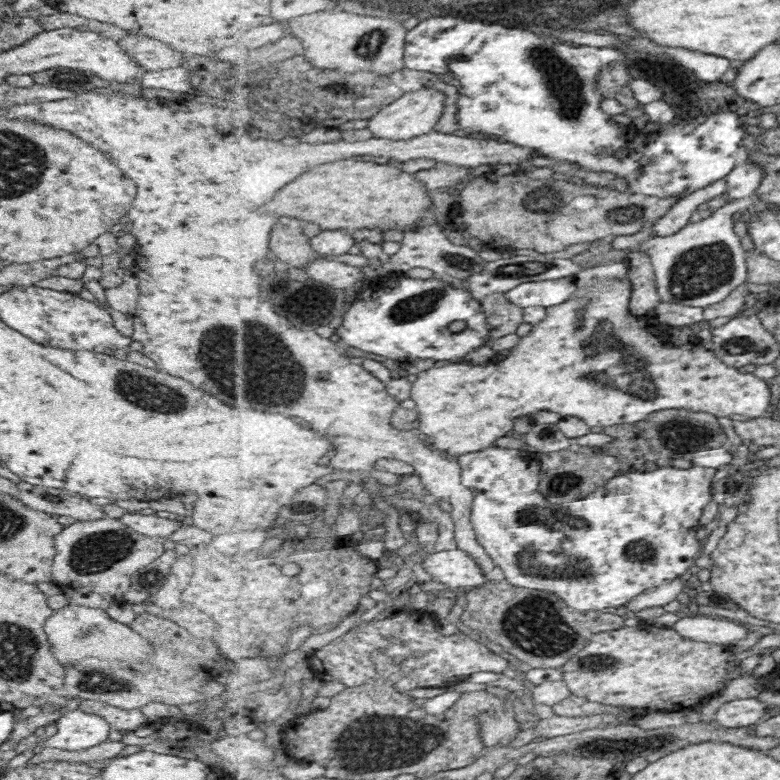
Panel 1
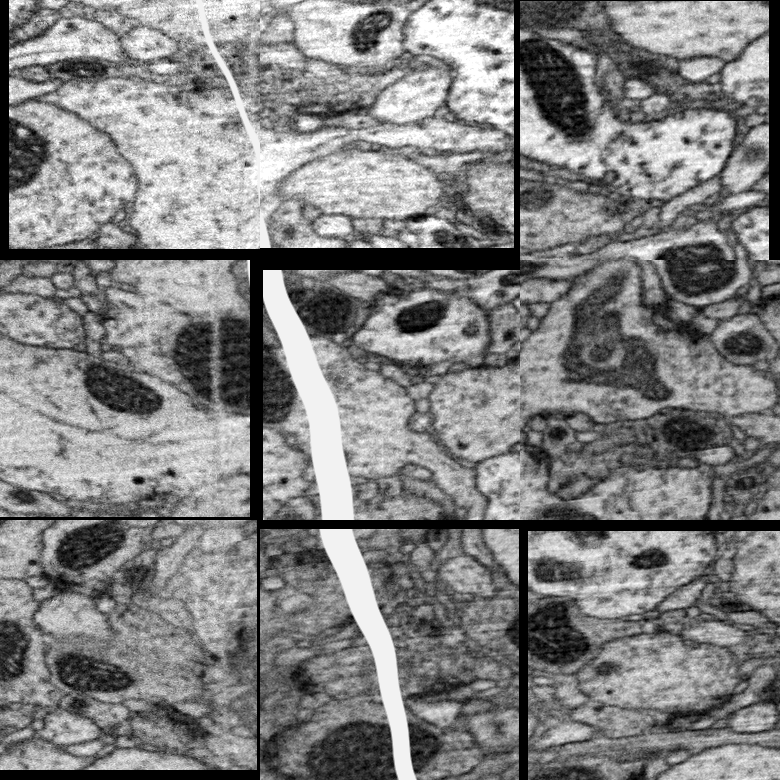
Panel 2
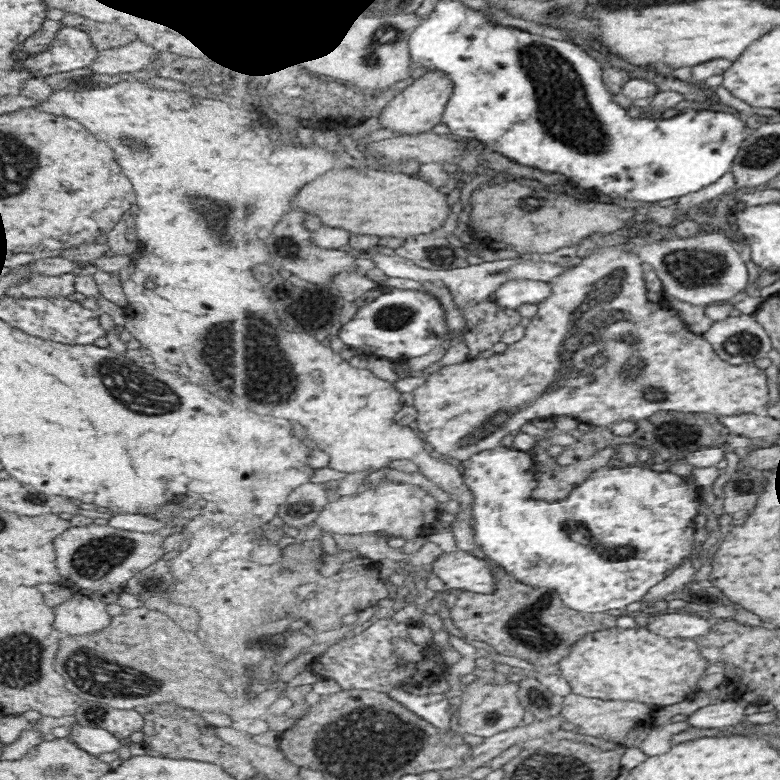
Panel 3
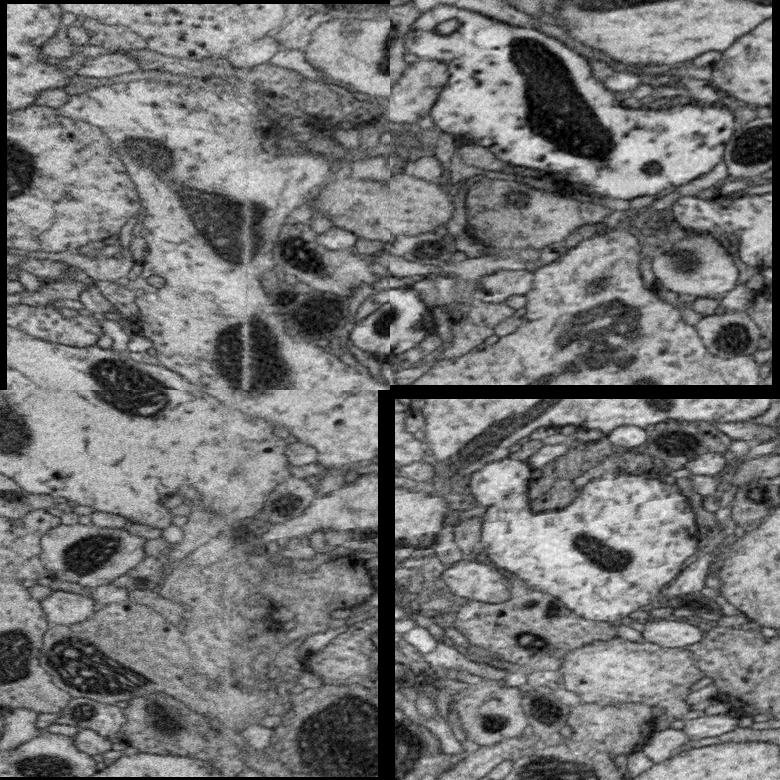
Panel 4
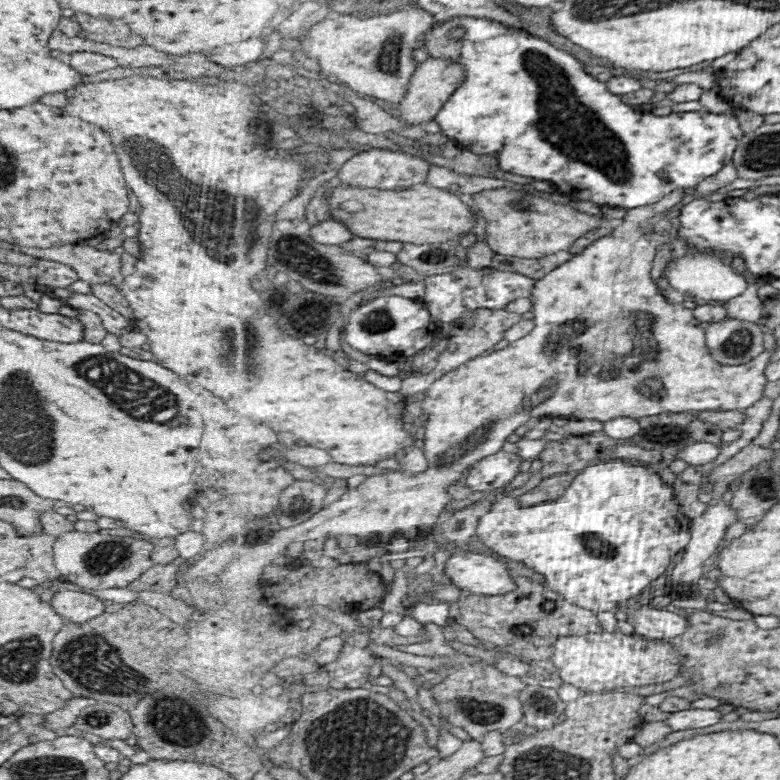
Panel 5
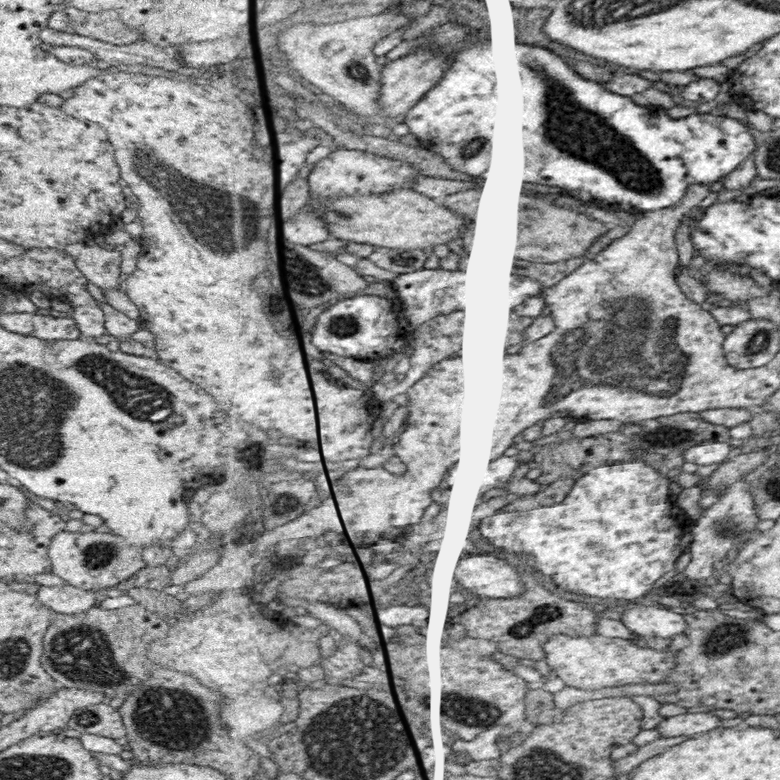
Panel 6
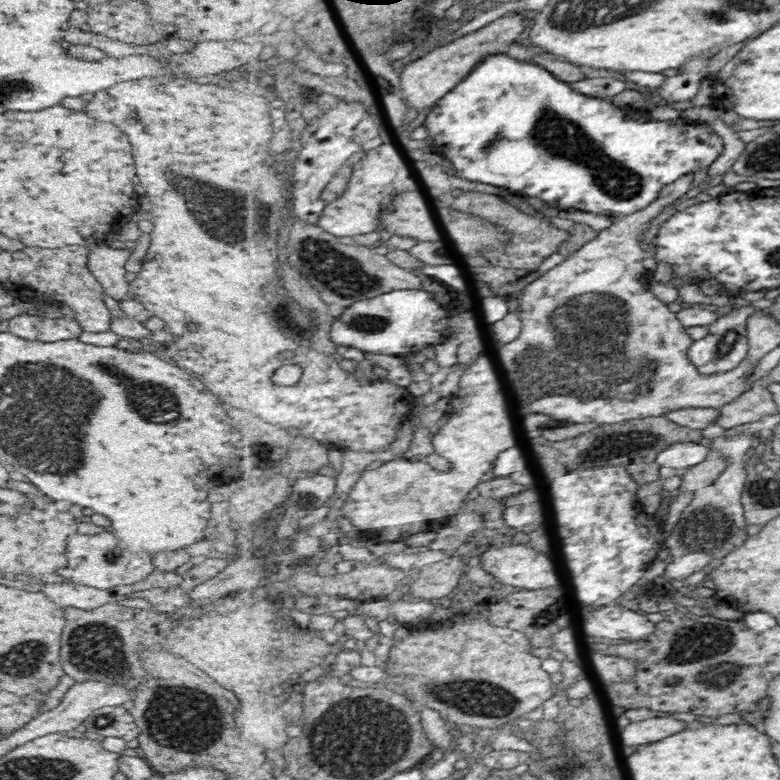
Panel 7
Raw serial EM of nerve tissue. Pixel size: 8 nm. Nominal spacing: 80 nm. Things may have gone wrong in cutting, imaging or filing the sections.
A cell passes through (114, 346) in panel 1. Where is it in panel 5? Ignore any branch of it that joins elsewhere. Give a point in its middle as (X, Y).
(54, 328)

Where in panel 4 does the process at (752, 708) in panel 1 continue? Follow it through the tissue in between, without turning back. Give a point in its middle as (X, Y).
(706, 727)

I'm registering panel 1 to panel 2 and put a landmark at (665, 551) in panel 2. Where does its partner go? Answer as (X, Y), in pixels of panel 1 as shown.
(647, 544)

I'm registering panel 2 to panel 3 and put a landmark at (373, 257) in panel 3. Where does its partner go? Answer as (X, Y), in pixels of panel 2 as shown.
(375, 242)

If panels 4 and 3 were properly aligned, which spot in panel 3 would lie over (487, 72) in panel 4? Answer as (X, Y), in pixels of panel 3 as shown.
(495, 78)

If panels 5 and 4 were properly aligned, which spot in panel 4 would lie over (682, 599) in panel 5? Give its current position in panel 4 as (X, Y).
(687, 608)

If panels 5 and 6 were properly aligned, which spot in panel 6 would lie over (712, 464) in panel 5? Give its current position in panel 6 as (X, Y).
(721, 465)

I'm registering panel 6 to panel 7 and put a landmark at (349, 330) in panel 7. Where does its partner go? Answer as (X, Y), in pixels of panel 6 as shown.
(314, 336)

